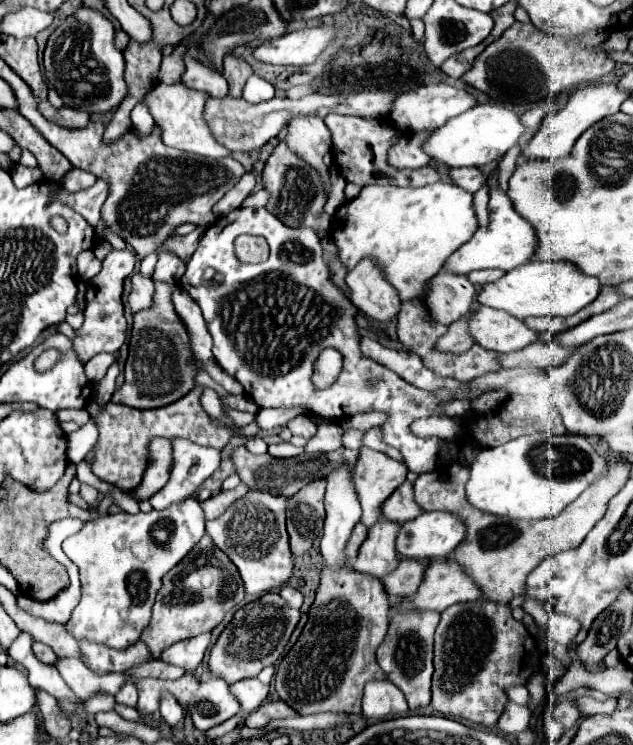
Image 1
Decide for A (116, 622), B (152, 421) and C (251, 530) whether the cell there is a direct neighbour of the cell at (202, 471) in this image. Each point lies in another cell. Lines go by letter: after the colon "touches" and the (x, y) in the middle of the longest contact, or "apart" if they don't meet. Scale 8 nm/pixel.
A: touches (173, 503)
B: touches (197, 444)
C: apart

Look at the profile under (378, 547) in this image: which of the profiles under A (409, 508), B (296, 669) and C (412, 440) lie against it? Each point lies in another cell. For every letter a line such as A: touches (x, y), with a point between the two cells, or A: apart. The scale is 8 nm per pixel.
A: touches (392, 521)
B: touches (364, 573)
C: apart

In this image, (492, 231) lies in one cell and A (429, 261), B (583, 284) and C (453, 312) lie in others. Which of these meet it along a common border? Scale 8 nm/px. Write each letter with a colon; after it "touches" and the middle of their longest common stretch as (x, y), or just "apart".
A: touches (460, 246)
B: touches (519, 265)
C: touches (456, 273)

